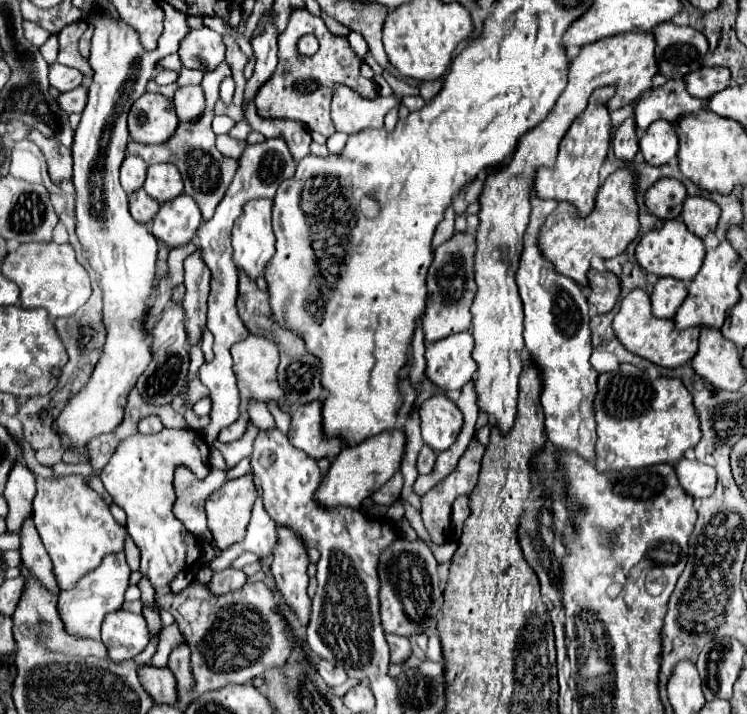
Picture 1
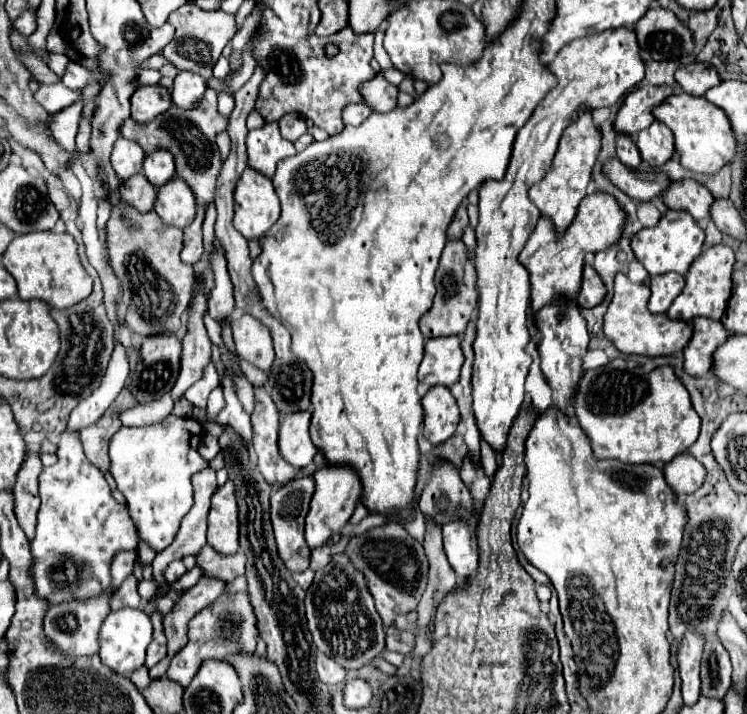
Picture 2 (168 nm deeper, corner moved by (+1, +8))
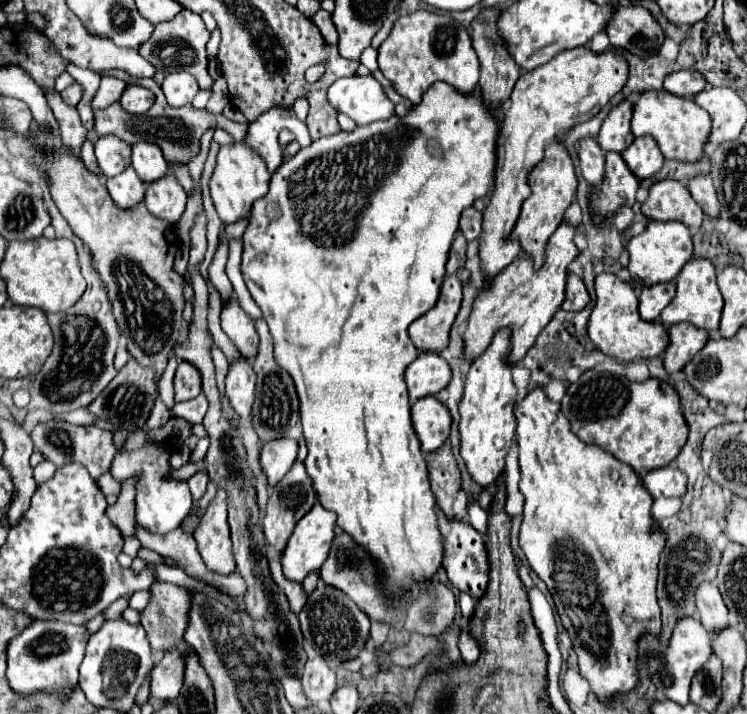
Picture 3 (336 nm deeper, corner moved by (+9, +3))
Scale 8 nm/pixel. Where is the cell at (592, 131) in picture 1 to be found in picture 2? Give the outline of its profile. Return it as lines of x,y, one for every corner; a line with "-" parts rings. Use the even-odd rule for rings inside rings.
591,111
579,113
575,123
563,131
551,169
547,171
543,181
539,181
535,187
529,189
529,199
539,209
541,217
549,219
555,225
557,237
561,237
565,233
565,229
571,225
571,221
577,213
577,207
579,207
581,199
585,197
585,189
591,181
591,169
597,161
599,147
601,147
601,133
591,121

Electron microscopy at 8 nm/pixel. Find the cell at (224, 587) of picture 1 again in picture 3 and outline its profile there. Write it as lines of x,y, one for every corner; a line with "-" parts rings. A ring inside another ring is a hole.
157,582
151,594
149,606
141,612
141,626
147,632
151,650
161,656
183,640
187,612
191,610
191,592
175,584

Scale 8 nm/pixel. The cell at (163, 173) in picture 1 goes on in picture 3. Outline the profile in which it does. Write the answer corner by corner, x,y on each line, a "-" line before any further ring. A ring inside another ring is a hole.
137,142
133,146
133,168
145,184
169,174
169,164
165,162
163,152
151,142

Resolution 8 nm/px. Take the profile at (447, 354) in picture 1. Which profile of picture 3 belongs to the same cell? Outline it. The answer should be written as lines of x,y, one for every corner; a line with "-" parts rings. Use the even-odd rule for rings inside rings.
419,352
419,356
407,366
405,382
409,390
409,402
423,396
433,396
447,388
451,382
451,368
447,360
437,352

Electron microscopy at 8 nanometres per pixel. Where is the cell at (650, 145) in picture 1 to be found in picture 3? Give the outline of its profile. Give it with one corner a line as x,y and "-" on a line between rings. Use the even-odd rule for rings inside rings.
651,136
635,138
633,144
621,156
639,180
651,178
655,172
659,172
665,160
657,142

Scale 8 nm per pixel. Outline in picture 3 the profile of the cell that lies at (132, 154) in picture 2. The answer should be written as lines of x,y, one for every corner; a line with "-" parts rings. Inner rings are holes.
101,136
95,142
95,156
101,172
113,178
131,166
131,146
117,136

